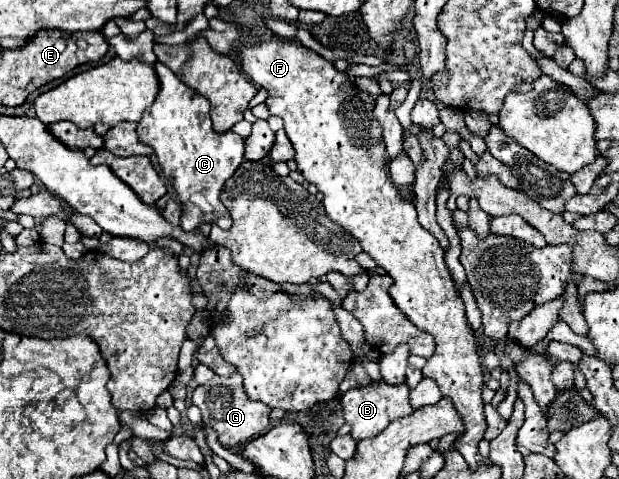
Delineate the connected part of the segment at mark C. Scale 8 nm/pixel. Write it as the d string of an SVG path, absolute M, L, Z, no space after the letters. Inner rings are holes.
M156 62L154 70L160 82L160 92L138 122L138 138L142 144L154 148L164 176L178 192L182 202L180 228L184 232L192 232L202 222L214 222L220 228L230 228L232 218L220 202L220 190L244 162L244 138L232 130L216 132L208 114L208 100L180 82L166 64Z

